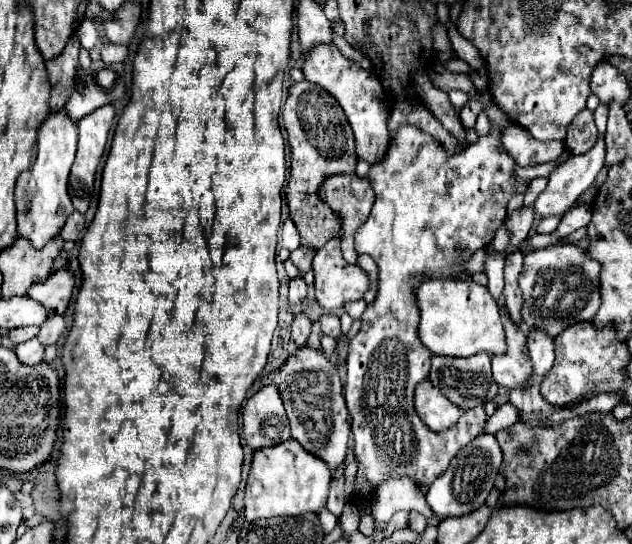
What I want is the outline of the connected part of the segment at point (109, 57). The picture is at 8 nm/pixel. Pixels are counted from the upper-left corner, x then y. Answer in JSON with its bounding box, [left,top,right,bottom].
[101,42,127,64]

